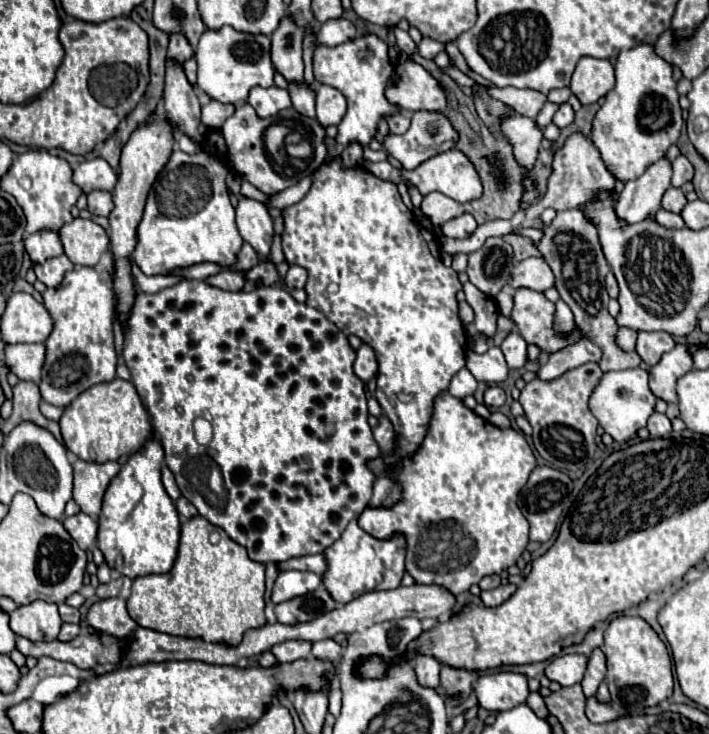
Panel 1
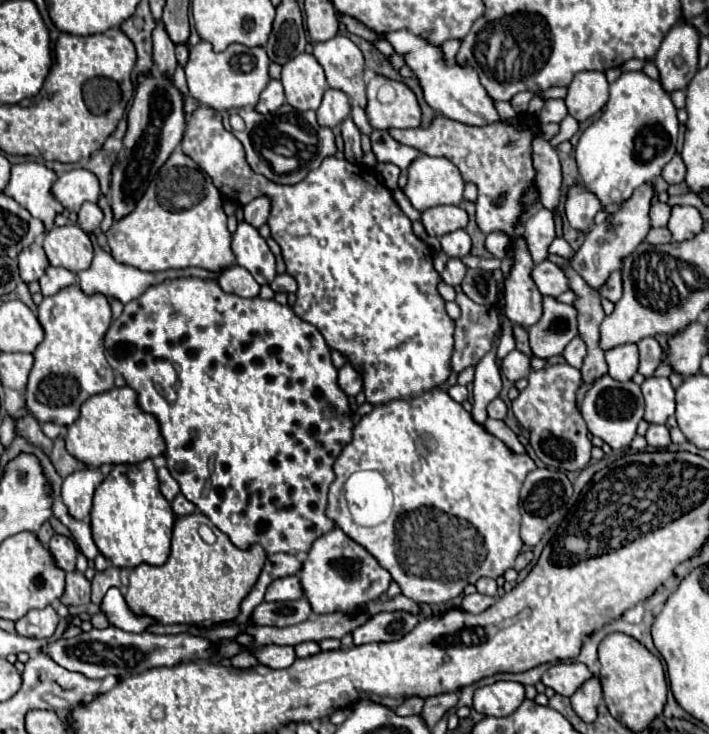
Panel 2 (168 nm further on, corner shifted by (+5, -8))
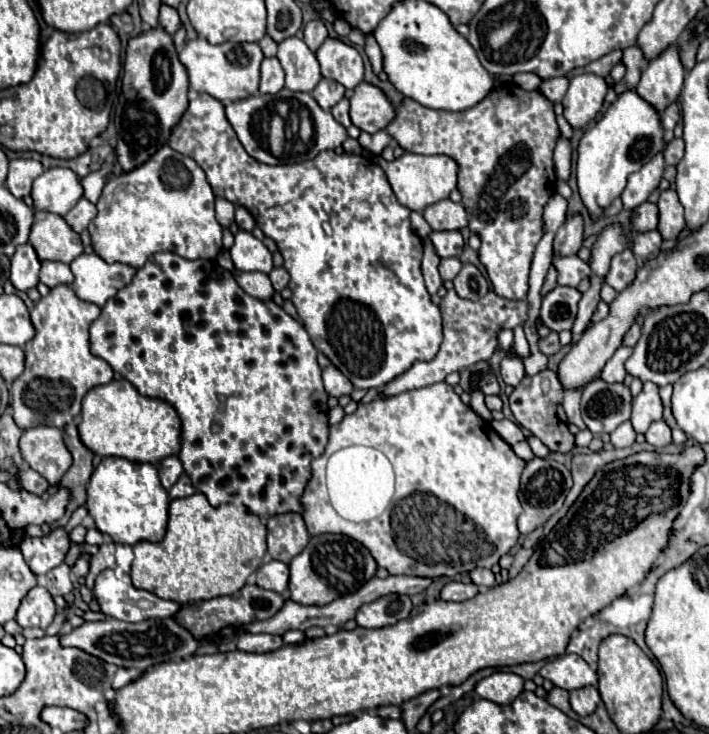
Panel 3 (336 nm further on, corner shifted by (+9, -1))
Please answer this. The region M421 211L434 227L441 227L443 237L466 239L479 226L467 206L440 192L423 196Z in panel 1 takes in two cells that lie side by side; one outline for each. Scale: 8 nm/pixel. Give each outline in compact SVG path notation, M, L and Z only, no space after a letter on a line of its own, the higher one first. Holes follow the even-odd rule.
M431 192L423 196L421 211L432 222L434 227L441 227L453 218L458 218L468 211L467 206L462 205L452 198L448 198L440 192Z
M468 210L465 214L462 214L462 216L453 218L442 225L442 236L454 239L466 239L473 234L478 226L479 224L477 224L474 216L472 216L470 210Z

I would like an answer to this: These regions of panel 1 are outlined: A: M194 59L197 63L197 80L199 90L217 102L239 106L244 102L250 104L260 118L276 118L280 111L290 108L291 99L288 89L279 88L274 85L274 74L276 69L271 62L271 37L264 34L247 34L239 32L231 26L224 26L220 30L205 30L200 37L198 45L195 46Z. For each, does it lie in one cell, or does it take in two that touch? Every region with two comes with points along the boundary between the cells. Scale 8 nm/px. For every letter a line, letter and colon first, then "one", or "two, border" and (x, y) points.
A: two, border (273, 85), (266, 87), (255, 85), (248, 92), (247, 101)

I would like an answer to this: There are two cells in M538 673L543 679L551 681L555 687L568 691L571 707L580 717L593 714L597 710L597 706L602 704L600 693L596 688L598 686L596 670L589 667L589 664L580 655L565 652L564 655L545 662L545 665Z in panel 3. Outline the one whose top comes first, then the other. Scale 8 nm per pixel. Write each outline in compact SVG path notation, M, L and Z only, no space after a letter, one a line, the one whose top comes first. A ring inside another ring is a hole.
M566 653L552 658L538 672L543 679L553 683L555 687L571 692L583 687L598 686L596 670L589 667L580 655Z
M583 687L571 692L570 704L573 711L580 717L587 717L597 710L597 706L602 704L600 693L596 687Z

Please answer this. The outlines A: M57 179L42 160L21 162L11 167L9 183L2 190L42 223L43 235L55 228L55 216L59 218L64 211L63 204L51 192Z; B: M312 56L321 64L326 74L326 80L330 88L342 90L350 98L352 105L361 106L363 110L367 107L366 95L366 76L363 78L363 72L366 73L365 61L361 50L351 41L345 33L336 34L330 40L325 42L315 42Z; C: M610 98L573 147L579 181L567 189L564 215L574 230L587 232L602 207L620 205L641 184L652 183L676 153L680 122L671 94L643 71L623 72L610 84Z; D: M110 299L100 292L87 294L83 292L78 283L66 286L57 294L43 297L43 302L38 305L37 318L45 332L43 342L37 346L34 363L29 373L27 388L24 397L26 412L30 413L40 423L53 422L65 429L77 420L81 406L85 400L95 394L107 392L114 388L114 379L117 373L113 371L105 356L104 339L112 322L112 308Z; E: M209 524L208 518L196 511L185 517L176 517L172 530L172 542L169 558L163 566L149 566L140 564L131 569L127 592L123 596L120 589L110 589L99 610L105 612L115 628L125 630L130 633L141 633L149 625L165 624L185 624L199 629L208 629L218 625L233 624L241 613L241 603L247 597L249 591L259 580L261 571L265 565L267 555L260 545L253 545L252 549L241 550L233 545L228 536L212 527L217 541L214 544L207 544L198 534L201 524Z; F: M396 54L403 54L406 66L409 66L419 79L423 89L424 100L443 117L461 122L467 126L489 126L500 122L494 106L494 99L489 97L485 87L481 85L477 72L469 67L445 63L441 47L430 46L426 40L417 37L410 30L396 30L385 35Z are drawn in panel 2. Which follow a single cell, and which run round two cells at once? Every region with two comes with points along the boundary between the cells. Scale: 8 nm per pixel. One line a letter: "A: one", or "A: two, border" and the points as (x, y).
A: one
B: one
C: two, border (579, 182), (600, 201), (602, 206)
D: one
E: two, border (124, 596), (125, 604), (134, 613), (138, 616), (148, 616), (154, 622)
F: one

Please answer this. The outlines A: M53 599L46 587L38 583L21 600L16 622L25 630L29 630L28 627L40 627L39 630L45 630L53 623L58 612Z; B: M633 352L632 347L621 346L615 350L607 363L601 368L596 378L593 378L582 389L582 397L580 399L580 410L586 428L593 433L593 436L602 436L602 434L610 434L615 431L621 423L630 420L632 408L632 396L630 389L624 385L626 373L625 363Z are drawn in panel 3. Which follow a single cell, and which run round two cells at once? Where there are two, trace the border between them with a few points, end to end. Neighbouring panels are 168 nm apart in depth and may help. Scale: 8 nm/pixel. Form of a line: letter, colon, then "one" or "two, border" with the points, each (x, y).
A: one
B: two, border (597, 377), (605, 382), (623, 383)

